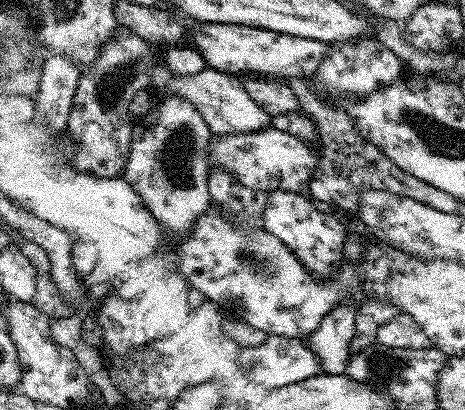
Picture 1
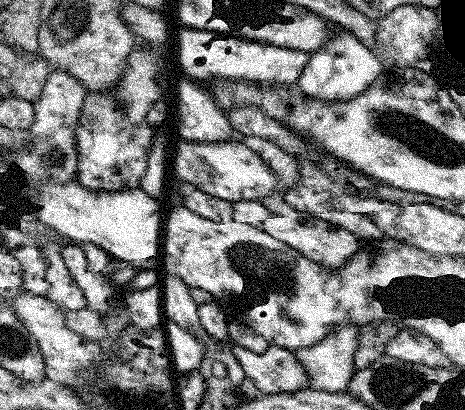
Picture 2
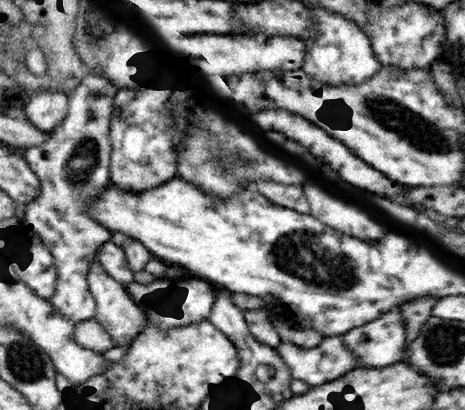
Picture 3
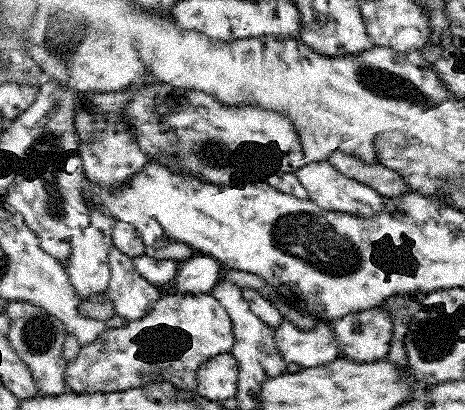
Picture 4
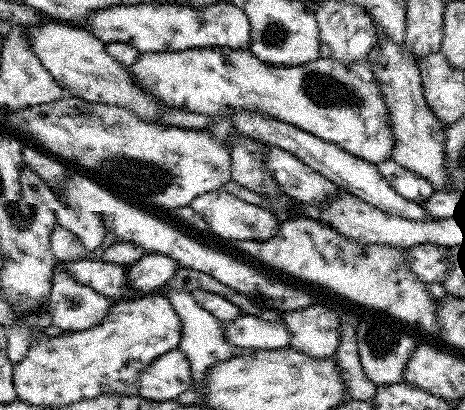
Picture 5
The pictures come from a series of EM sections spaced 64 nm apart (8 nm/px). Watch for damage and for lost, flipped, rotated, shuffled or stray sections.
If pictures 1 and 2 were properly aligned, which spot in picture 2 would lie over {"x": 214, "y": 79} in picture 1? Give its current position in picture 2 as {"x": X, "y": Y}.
{"x": 188, "y": 89}

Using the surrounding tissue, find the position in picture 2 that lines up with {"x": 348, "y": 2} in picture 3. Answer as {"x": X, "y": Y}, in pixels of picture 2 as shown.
{"x": 345, "y": 8}

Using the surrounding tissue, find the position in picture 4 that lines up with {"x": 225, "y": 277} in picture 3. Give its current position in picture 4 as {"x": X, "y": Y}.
{"x": 227, "y": 254}

